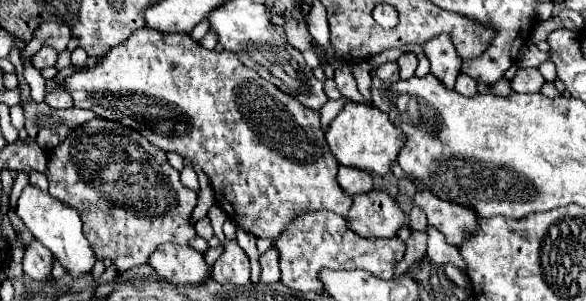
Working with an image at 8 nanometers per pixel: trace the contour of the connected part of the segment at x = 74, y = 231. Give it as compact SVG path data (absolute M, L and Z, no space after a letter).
M28 185L28 187L24 187L24 191L18 199L16 213L26 223L26 227L32 231L32 235L58 259L58 263L64 267L66 273L70 273L76 279L82 275L90 275L90 271L96 263L96 257L92 253L92 247L88 245L88 239L82 235L82 221L80 221L80 215L76 213L76 209L72 209L72 207L56 201L48 193Z

